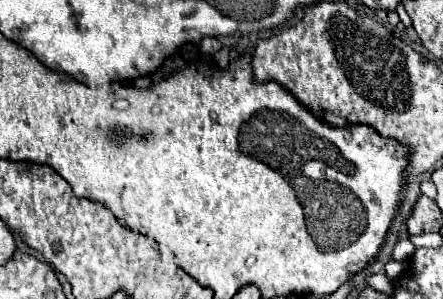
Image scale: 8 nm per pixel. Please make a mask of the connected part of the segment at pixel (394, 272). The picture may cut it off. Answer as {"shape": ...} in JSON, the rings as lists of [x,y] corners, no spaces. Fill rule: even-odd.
{"shape":[[[389,260],[389,262],[385,264],[385,274],[387,274],[391,280],[395,280],[395,278],[399,278],[399,276],[405,272],[405,268],[407,268],[407,264],[405,264],[405,262]]]}

